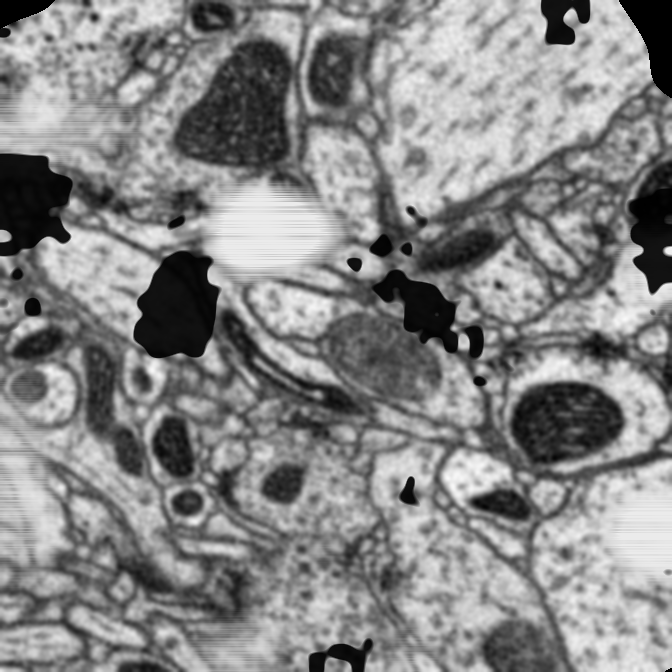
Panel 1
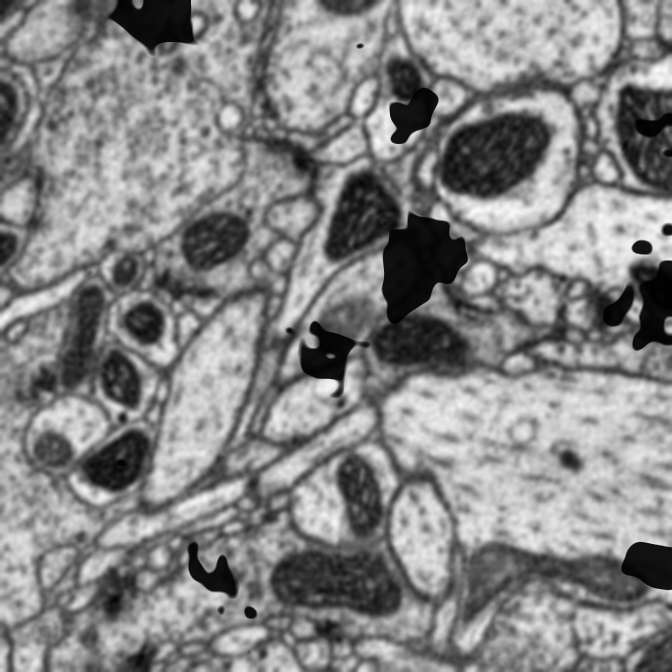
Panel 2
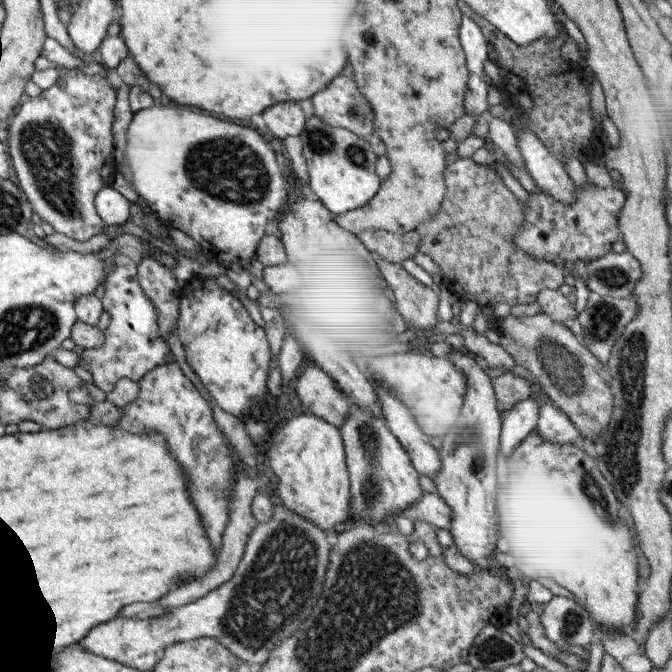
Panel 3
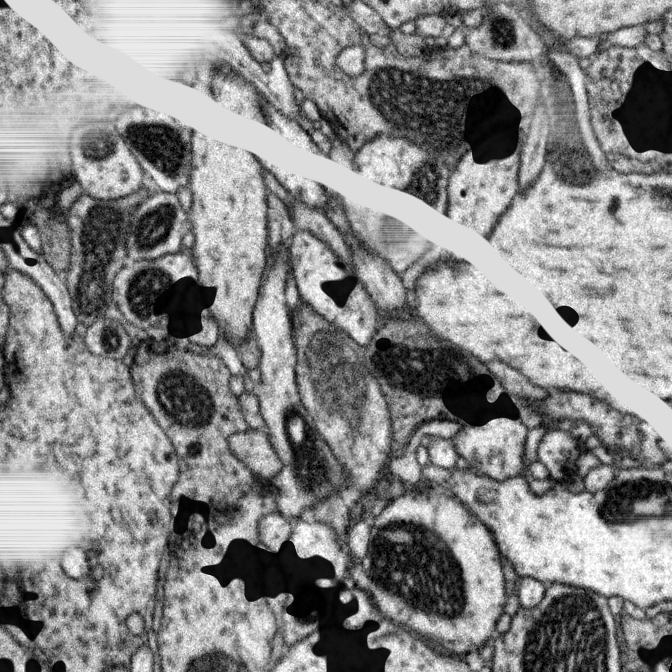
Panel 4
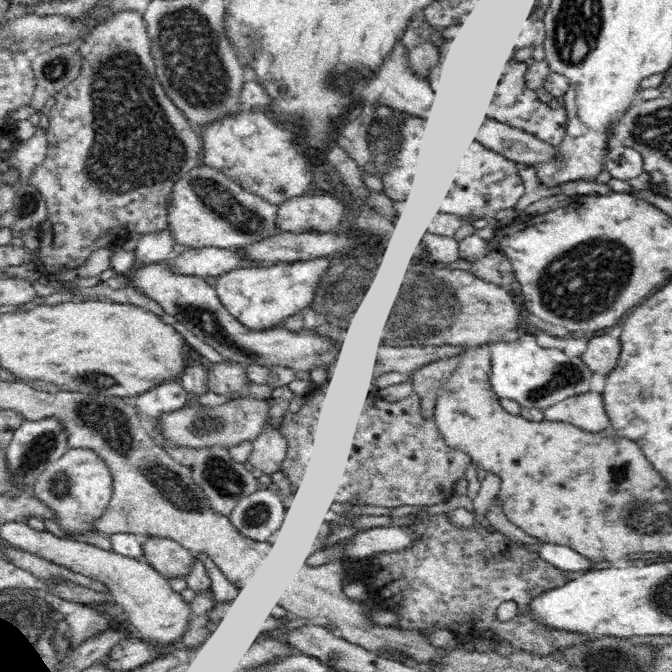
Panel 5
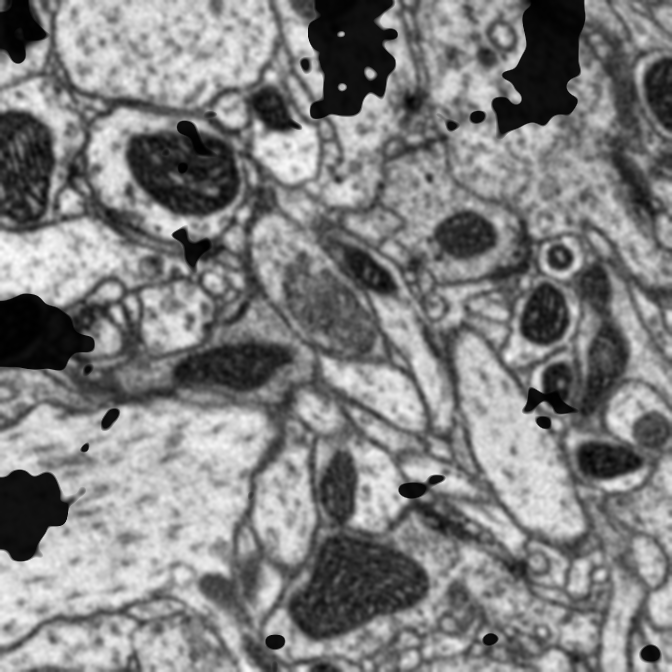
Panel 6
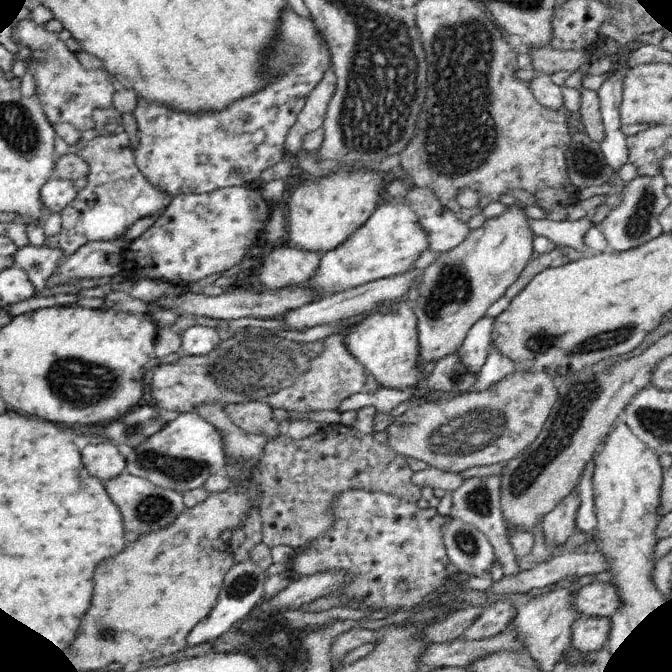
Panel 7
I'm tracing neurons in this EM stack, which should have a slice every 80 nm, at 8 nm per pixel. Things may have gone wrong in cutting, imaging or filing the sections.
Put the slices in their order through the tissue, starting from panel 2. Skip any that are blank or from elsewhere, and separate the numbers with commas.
2, 4, 6, 1, 5, 3, 7

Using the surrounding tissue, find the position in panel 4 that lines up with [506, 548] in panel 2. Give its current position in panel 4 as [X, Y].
[575, 188]

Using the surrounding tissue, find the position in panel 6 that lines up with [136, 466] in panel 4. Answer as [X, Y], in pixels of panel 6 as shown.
[484, 154]

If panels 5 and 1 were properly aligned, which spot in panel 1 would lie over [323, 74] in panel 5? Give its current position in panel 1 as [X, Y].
[453, 153]

